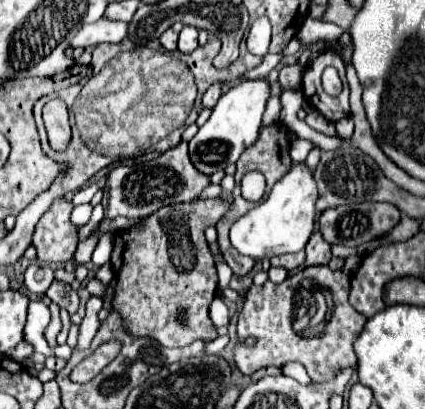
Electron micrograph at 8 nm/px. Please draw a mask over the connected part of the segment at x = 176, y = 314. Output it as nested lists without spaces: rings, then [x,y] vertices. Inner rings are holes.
[[[221,199],[169,205],[115,239],[111,263],[117,285],[111,309],[119,313],[127,333],[151,337],[165,347],[217,339],[219,333],[209,317],[209,305],[217,291],[217,271],[205,241],[205,229],[215,225],[225,209],[229,209],[229,203]]]

